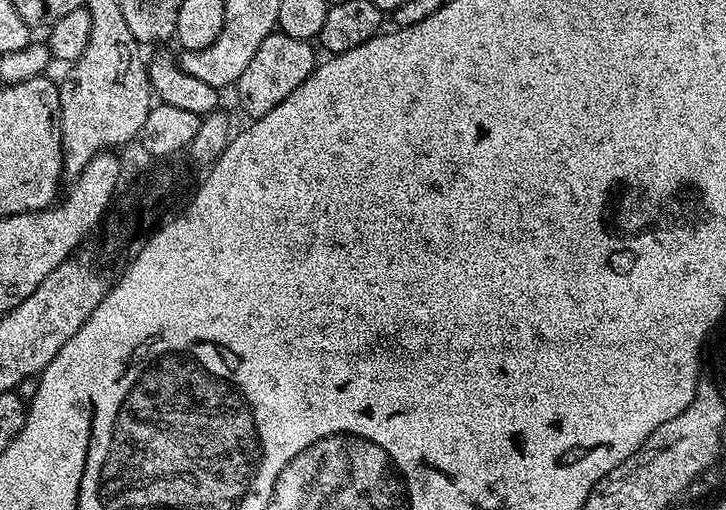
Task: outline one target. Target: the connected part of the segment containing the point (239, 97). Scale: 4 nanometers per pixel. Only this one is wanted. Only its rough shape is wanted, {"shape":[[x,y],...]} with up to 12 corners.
{"shape":[[275,30],[234,85],[249,121],[290,98],[318,63]]}

